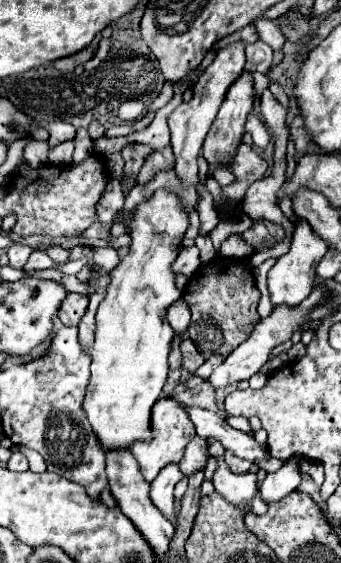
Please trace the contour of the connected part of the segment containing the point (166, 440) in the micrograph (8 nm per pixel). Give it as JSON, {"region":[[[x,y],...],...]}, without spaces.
{"region":[[[166,398],[166,400],[158,400],[152,408],[152,430],[154,430],[154,440],[152,444],[140,444],[136,442],[130,452],[134,454],[134,458],[138,460],[140,464],[140,470],[144,474],[144,478],[148,482],[152,482],[158,472],[166,466],[166,464],[172,464],[172,462],[180,462],[180,456],[184,454],[184,448],[186,444],[192,440],[192,436],[196,434],[196,428],[184,408],[184,404],[180,400],[174,400],[174,398]]]}

